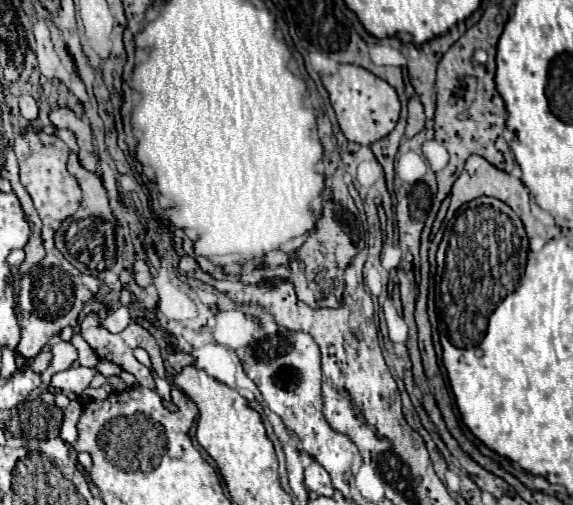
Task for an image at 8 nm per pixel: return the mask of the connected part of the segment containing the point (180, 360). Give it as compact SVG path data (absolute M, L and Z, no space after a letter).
M170 353L168 355L168 361L170 361L170 365L172 365L172 369L176 373L182 371L186 365L192 365L194 363L194 359L190 355L186 355L186 353Z

